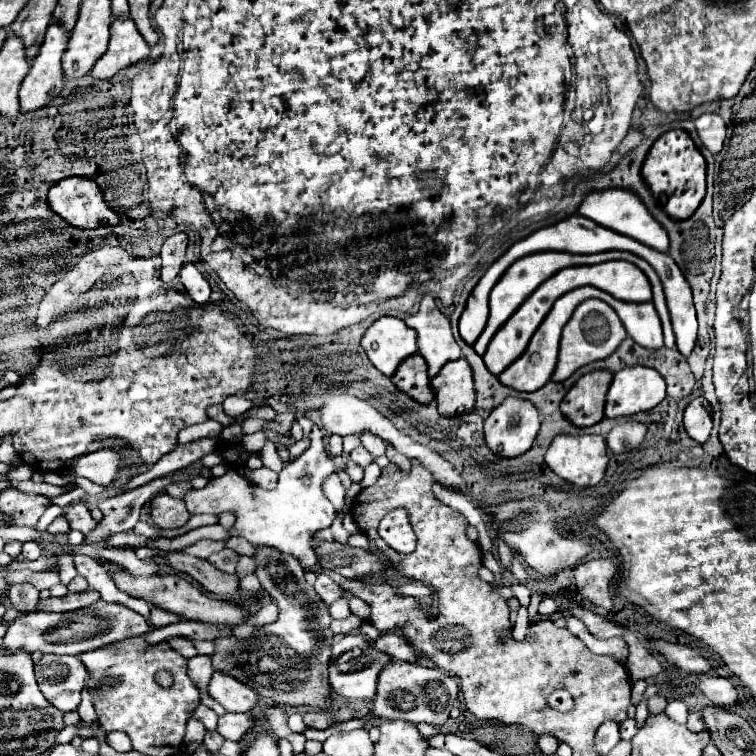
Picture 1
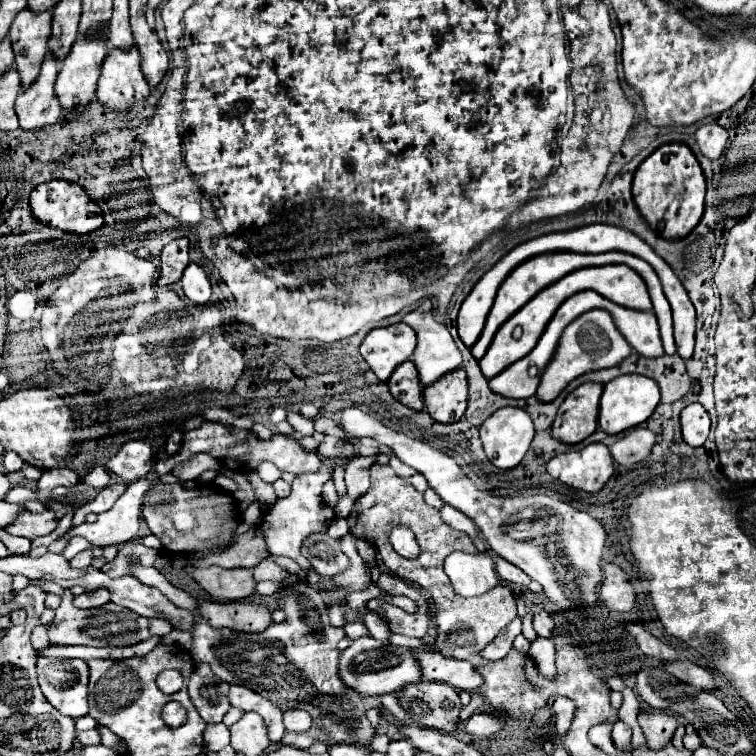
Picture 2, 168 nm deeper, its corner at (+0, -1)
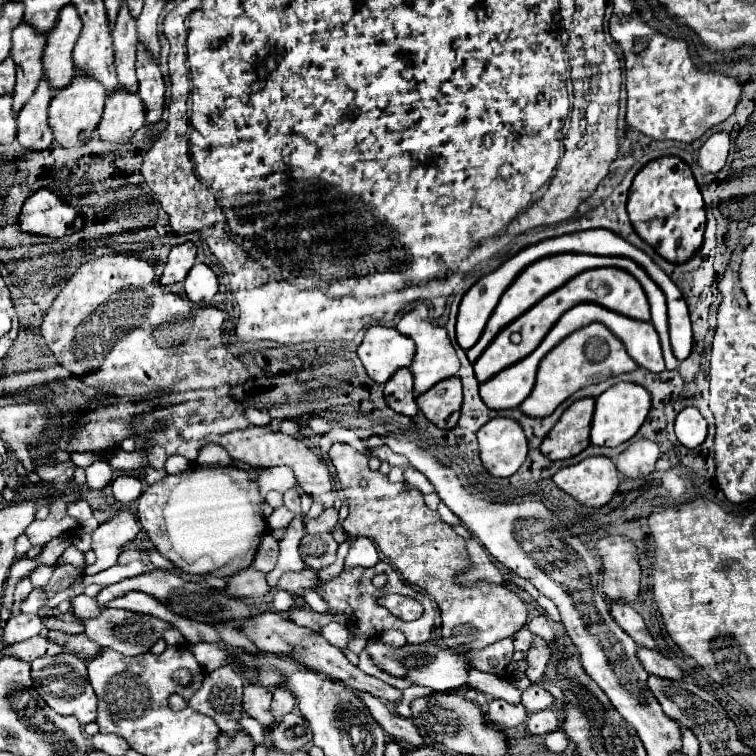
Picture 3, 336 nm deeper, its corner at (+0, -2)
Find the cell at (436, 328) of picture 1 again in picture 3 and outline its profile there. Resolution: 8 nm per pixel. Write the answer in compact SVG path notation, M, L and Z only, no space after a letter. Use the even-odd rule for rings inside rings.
M424 303L416 305L412 311L404 313L404 317L400 319L400 323L396 325L396 329L410 337L416 345L416 353L414 353L414 359L412 359L412 365L410 365L410 371L414 375L414 393L420 395L424 391L428 391L430 387L434 387L438 381L442 379L448 379L448 377L454 377L460 369L460 361L458 361L458 355L448 339L448 333L444 327L436 327L428 321L428 307Z

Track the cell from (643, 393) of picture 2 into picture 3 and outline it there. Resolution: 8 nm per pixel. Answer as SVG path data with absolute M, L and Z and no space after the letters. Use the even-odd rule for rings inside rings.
M618 383L604 391L596 399L596 409L592 417L592 429L590 429L590 443L592 445L604 445L604 447L618 447L632 439L640 425L644 423L646 415L650 411L650 395L644 387L634 383Z

